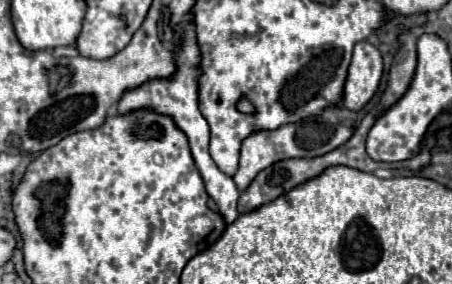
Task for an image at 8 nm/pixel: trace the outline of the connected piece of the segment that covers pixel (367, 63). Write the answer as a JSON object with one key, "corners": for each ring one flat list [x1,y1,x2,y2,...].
{"corners":[[358,41,344,85,344,107,360,111,378,91,384,63,380,51,368,41]]}

